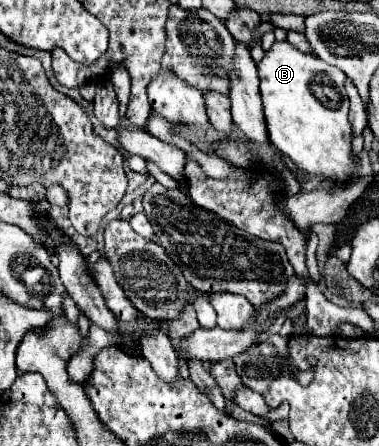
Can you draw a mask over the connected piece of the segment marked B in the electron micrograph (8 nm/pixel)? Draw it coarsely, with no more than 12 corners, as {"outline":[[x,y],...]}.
{"outline":[[288,41],[258,65],[272,145],[348,185],[346,75]]}

